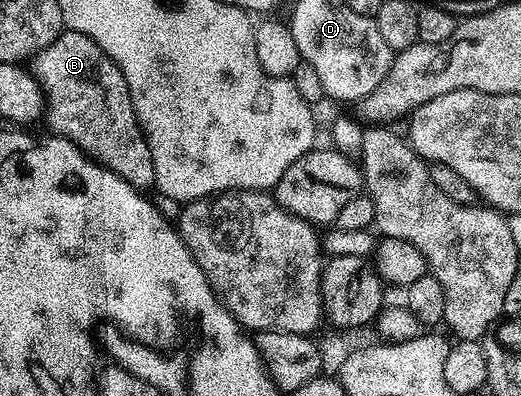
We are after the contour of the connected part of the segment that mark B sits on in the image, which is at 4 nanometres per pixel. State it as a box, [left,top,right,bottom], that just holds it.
[32,30,154,188]

